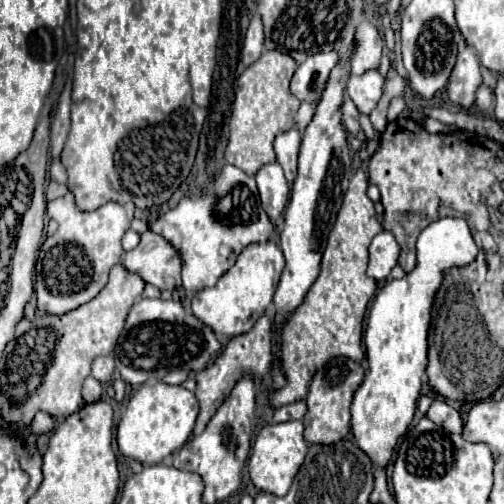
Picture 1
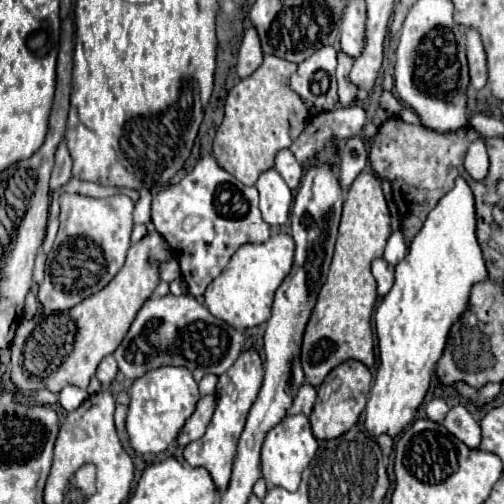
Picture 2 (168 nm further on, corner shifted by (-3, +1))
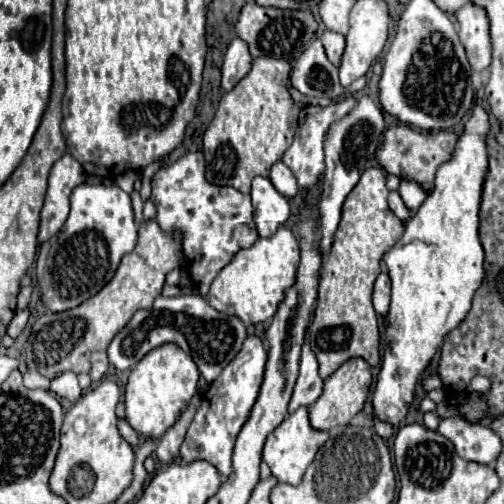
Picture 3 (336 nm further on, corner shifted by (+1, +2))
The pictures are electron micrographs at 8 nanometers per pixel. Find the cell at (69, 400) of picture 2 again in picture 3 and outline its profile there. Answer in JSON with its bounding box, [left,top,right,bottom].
[49,372,81,402]

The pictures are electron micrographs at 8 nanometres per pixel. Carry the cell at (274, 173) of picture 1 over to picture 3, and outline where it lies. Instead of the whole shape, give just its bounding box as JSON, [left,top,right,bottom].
[251,178,289,238]

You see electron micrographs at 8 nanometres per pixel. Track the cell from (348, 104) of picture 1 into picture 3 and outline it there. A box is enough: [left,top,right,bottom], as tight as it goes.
[321,30,345,66]

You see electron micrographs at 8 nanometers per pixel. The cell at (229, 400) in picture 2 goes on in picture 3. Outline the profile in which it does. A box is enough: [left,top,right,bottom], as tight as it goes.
[181,336,267,478]

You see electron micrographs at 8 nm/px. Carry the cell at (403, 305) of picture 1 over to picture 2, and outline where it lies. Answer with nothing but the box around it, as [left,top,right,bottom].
[365,179,487,437]

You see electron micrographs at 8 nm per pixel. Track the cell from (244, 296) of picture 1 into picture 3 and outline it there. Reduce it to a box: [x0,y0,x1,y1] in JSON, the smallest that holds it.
[209,226,299,324]

